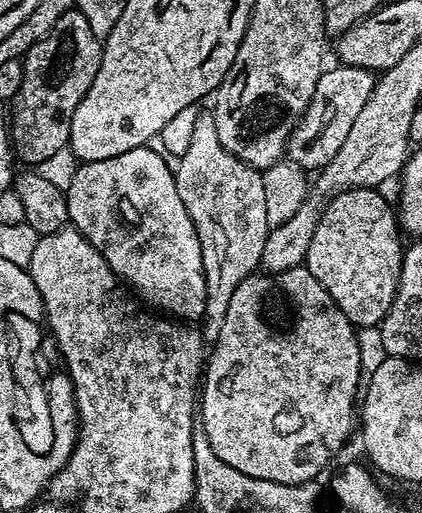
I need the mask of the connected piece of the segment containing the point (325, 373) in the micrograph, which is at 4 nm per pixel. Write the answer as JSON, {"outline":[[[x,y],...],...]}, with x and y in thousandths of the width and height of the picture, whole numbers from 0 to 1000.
{"outline":[[[713,519],[578,544],[555,565],[517,645],[469,766],[469,819],[507,885],[536,908],[555,908],[604,936],[671,943],[746,938],[787,879],[822,862],[834,832],[848,827],[858,727],[846,641],[801,604],[763,550]]]}

